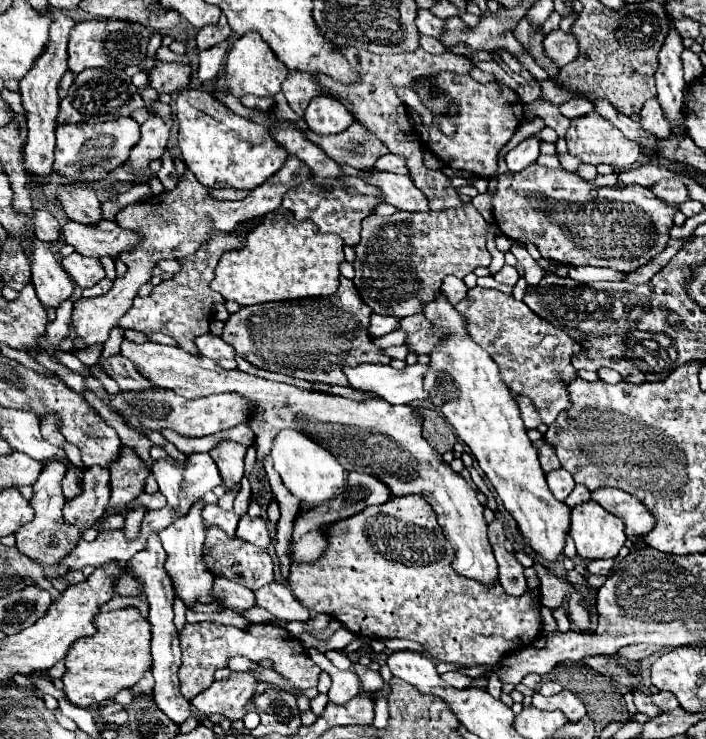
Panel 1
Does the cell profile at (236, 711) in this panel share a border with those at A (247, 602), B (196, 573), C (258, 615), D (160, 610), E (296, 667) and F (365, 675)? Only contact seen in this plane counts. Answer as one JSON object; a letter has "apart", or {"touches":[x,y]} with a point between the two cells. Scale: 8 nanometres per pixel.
{"A":"apart","B":"apart","C":"apart","D":{"touches":[190,707]},"E":{"touches":[202,691]},"F":"apart"}

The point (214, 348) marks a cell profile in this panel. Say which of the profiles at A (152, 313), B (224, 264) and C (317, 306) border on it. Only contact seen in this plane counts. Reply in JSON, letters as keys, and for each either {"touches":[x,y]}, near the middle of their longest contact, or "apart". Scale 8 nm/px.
{"A":{"touches":[196,344]},"B":"apart","C":{"touches":[229,344]}}

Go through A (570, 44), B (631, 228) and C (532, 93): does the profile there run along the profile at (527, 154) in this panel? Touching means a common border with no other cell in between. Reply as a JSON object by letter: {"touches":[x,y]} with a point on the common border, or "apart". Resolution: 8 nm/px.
{"A":"apart","B":{"touches":[520,171]},"C":"apart"}

